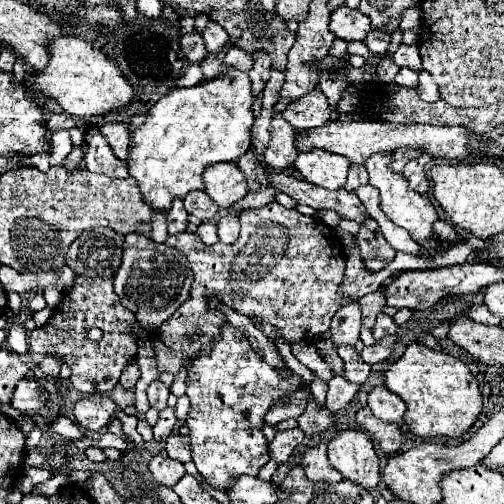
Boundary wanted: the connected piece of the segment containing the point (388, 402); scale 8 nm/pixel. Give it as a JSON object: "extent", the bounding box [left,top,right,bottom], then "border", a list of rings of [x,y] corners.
{"extent":[368,384,406,424],"border":[[[384,384],[372,388],[368,394],[368,406],[374,416],[378,416],[384,422],[398,422],[402,424],[402,414],[406,410],[406,404],[400,396],[386,390]]]}

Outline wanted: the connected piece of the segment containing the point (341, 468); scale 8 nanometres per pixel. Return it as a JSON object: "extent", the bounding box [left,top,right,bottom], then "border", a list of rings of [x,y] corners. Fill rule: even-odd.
{"extent":[328,430,380,490],"border":[[[342,430],[328,442],[328,458],[346,480],[372,490],[380,482],[380,460],[364,430]]]}

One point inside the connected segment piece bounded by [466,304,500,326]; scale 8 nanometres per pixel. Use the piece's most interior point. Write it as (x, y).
(478, 313)

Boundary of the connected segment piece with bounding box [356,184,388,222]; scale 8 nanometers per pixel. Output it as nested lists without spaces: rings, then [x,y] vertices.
[[[360,186],[358,190],[356,190],[356,194],[358,194],[358,198],[360,198],[360,202],[366,206],[366,210],[368,210],[368,214],[376,220],[376,222],[386,222],[388,218],[386,218],[386,214],[380,210],[380,198],[378,198],[378,190],[374,188],[374,186]]]

